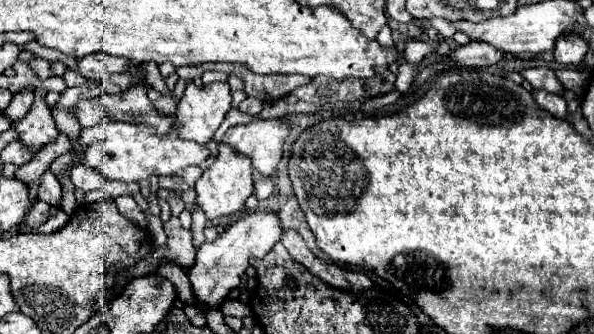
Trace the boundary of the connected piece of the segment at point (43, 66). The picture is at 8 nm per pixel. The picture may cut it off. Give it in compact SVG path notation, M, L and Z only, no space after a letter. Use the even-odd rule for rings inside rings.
M36 57L34 61L30 61L30 67L32 67L32 71L36 73L38 79L48 79L50 75L54 75L52 69L50 69L50 61L46 61L46 59Z

